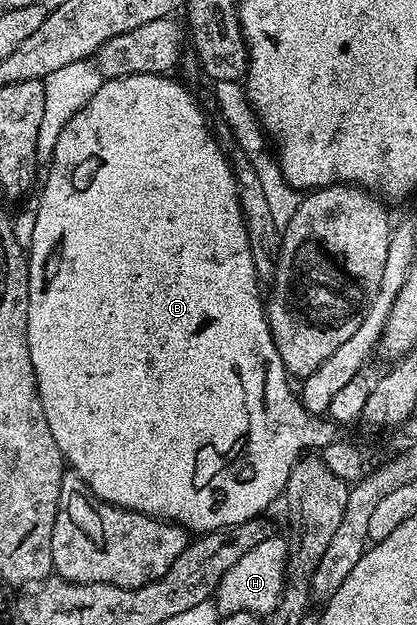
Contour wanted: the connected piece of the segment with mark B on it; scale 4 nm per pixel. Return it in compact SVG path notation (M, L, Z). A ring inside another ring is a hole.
M129 74L129 75L128 75L128 76L126 76L126 77L125 77L125 78L113 78L113 79L112 79L112 80L108 80L108 79L104 79L104 82L103 82L103 84L102 84L102 85L101 85L101 86L100 86L100 87L99 87L99 89L98 89L98 90L97 90L97 94L93 94L93 98L89 98L89 102L88 102L88 103L87 103L87 105L86 105L86 106L85 106L85 107L84 107L84 108L83 108L83 109L81 109L81 111L79 111L79 112L78 112L78 113L77 113L77 114L73 114L73 118L69 118L69 122L68 122L68 123L67 123L67 125L66 125L66 126L65 126L65 130L61 130L61 138L57 138L57 146L56 146L56 147L55 147L55 149L54 149L54 150L53 150L53 154L52 154L52 155L51 155L51 159L50 159L50 164L49 164L49 167L51 167L51 169L49 169L49 170L48 170L48 172L47 172L47 181L45 181L45 182L44 182L44 184L43 184L43 193L41 193L41 194L40 194L40 196L39 196L39 208L38 208L38 207L36 207L36 208L35 208L35 209L34 209L34 214L35 214L35 221L34 221L34 222L33 222L33 238L32 238L32 239L31 239L31 243L30 243L30 245L29 245L29 251L28 251L28 252L27 252L27 253L26 253L26 258L27 258L27 281L28 281L28 282L29 282L29 314L28 314L28 315L27 315L27 345L28 345L28 346L29 346L29 358L33 358L33 370L34 370L34 371L35 371L35 377L36 377L36 378L37 378L37 386L38 386L38 387L39 387L39 397L40 397L40 398L41 398L41 406L42 406L42 407L43 407L43 409L44 409L44 410L45 410L45 422L49 422L49 430L50 430L50 431L51 431L51 433L52 433L52 434L53 434L53 442L57 442L57 450L61 450L61 454L62 454L62 455L63 455L63 459L64 459L64 461L66 461L66 463L67 463L67 464L68 464L68 465L69 465L69 468L70 468L70 471L72 471L72 472L75 472L75 473L76 473L76 474L78 474L78 476L79 476L79 477L81 477L81 478L82 478L82 480L84 480L84 481L85 481L85 483L87 483L87 487L88 487L88 489L89 489L89 492L90 492L90 495L92 495L92 496L94 496L94 497L96 497L96 498L98 498L98 499L100 499L100 500L104 500L104 501L105 501L105 503L107 503L107 504L115 504L115 505L117 505L117 506L118 506L118 508L125 508L125 509L127 509L127 511L128 511L128 512L140 512L140 513L141 513L141 514L145 514L145 515L146 515L146 516L152 516L152 517L153 517L153 519L155 519L155 520L161 520L161 521L164 521L164 522L166 522L166 523L169 523L169 524L179 524L179 525L181 525L181 527L183 527L183 528L185 528L185 529L187 529L187 531L188 531L188 533L191 533L191 534L206 534L206 533L208 533L208 532L216 532L216 531L217 531L217 530L221 530L221 529L222 529L222 528L236 528L236 527L237 527L237 526L238 526L238 524L243 524L243 523L245 523L245 521L246 521L246 520L254 520L254 519L256 519L256 518L259 518L259 517L262 517L262 516L263 516L263 515L264 515L264 513L266 513L266 512L267 512L267 511L268 511L268 509L270 509L270 507L271 507L271 505L272 505L272 504L273 504L273 502L274 502L274 500L275 500L275 499L276 499L276 498L278 498L278 496L279 496L279 495L281 495L281 494L283 494L283 492L284 492L284 491L285 491L285 490L286 490L286 482L287 482L287 481L288 481L288 479L289 479L289 470L291 470L291 469L292 469L292 467L293 467L293 465L294 465L294 464L295 464L295 463L297 463L297 462L298 462L298 461L299 461L299 459L300 459L300 457L302 457L302 456L303 456L303 455L304 455L304 453L306 453L306 452L309 452L309 451L312 451L312 450L313 450L313 448L312 448L312 446L313 446L313 444L312 444L312 442L313 442L313 443L315 443L315 444L316 444L316 446L319 446L319 445L324 445L324 444L328 444L328 443L329 443L329 442L333 442L333 441L335 441L335 440L340 440L340 439L342 439L342 436L343 436L343 430L342 430L342 427L341 427L341 426L340 426L340 425L338 425L338 424L337 424L337 423L336 423L336 422L335 422L335 421L332 421L332 420L330 420L330 419L329 419L329 418L328 418L328 417L325 417L325 416L322 416L322 417L320 417L320 416L314 416L314 415L312 415L312 413L311 413L311 412L309 412L309 411L307 411L307 410L305 410L305 408L304 408L304 406L303 406L303 402L302 402L302 399L300 399L300 397L299 397L299 396L298 396L298 395L297 395L297 392L296 392L296 389L295 389L295 392L294 392L294 390L293 390L293 389L291 389L291 384L292 384L292 381L291 381L291 380L290 380L290 379L289 379L289 377L288 377L288 374L287 374L287 371L286 371L286 370L285 370L285 366L284 366L284 365L283 365L283 363L282 363L282 362L281 362L281 354L277 354L277 346L276 346L276 345L275 345L275 343L274 343L274 342L273 342L273 334L272 334L272 333L271 333L271 331L270 331L270 330L269 330L269 322L268 322L268 321L267 321L267 309L266 309L266 307L265 307L265 296L264 296L264 293L263 293L263 292L262 292L262 291L261 291L261 285L260 285L260 283L259 283L259 279L258 279L258 278L257 278L257 274L256 274L256 273L255 273L255 267L254 267L254 266L253 266L253 254L252 254L252 253L251 253L251 251L250 251L250 250L249 250L249 234L248 234L248 233L247 233L247 231L246 231L246 230L245 230L245 222L244 222L244 221L243 221L243 211L242 211L242 210L241 210L241 206L240 206L240 205L239 205L239 185L238 185L238 184L236 184L236 183L235 183L235 172L234 172L234 171L233 171L233 170L232 170L232 169L231 169L231 161L230 161L230 160L228 160L228 158L227 158L227 155L225 155L225 154L224 154L224 153L223 153L223 152L222 152L222 150L220 150L220 148L219 148L219 141L218 141L218 140L216 140L216 138L215 138L215 134L214 134L214 131L213 131L213 128L212 128L212 125L211 125L211 124L210 124L210 123L209 123L209 124L208 124L208 125L207 125L207 116L206 116L206 114L205 114L205 113L203 113L203 108L202 108L202 106L201 106L201 105L199 105L199 104L198 104L198 102L197 102L197 101L195 101L195 96L194 96L194 94L193 94L193 93L191 93L191 92L190 92L190 90L189 90L189 89L187 89L187 88L186 88L186 86L185 86L185 85L183 85L183 84L178 84L178 82L177 82L177 81L175 81L175 80L170 80L170 79L171 79L171 78L172 78L172 77L171 77L171 76L170 76L170 75L167 75L167 74ZM302 419L303 419L303 424L304 424L304 426L305 426L305 427L307 427L307 428L311 428L311 432L312 432L312 436L311 436L311 440L312 440L312 442L311 442L311 440L310 440L310 438L309 438L309 437L307 437L307 436L303 436L303 424L302 424L302 422L301 422L301 420L302 420Z

